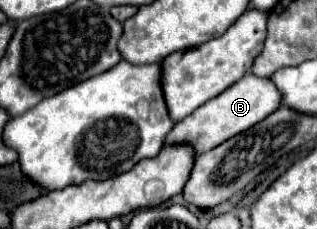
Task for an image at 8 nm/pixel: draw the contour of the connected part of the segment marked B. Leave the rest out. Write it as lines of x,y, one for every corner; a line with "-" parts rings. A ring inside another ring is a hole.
248,72
246,76
242,76
242,80
238,80
238,84
232,84
226,92
222,92
222,96
216,96
208,104
200,106
188,118
176,122
172,132
166,138
166,144
188,142
196,148
198,154
204,154
204,152
212,150
216,144
222,144
228,138
232,138
240,132
246,132
248,128
252,128
254,124
258,124
260,120
270,116
274,110
278,110
280,104
282,104
282,94
274,86
274,82
270,78
260,78
260,76
254,76
252,72

